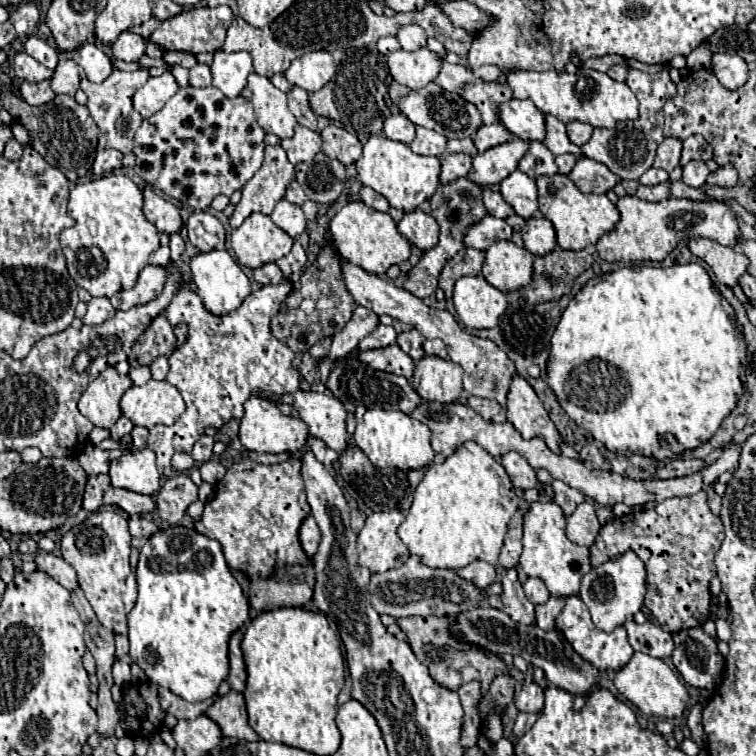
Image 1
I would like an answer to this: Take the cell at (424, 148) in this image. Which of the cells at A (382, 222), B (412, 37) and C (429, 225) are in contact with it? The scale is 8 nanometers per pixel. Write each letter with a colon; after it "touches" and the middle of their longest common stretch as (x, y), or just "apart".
A: apart
B: apart
C: apart

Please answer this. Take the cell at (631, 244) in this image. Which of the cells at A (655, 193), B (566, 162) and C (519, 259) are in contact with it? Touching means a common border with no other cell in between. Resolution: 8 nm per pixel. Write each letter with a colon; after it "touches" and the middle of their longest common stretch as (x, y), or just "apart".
A: touches (650, 200)
B: apart
C: apart

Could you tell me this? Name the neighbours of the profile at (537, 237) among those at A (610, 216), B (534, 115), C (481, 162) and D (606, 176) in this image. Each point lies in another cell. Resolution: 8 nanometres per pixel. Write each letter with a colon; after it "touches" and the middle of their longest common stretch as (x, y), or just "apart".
A: touches (552, 226)
B: apart
C: apart
D: apart

